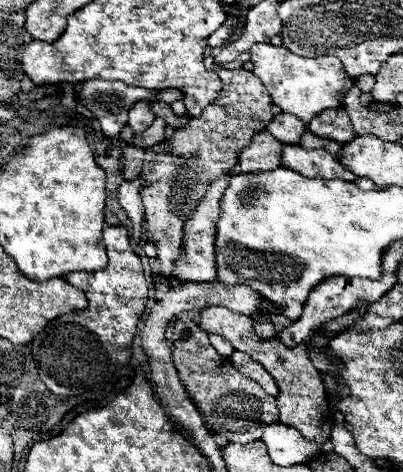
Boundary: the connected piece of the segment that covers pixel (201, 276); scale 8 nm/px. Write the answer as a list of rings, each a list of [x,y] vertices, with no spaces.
[[[223,176],[215,180],[203,200],[199,202],[193,216],[183,226],[183,238],[181,238],[181,260],[175,260],[173,276],[179,282],[203,282],[203,280],[215,280],[215,224],[219,218],[219,200],[227,188],[229,176]]]

